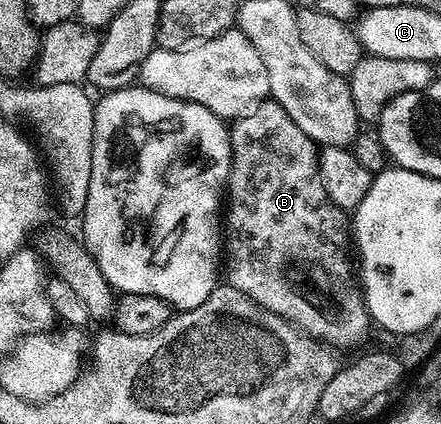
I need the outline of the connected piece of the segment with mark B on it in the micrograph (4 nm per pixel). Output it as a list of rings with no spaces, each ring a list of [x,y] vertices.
[[[274,100],[262,102],[255,111],[244,118],[234,119],[231,131],[231,177],[227,179],[225,191],[225,278],[233,288],[245,292],[257,304],[261,304],[269,312],[281,315],[287,321],[295,323],[306,333],[328,343],[334,343],[339,334],[339,326],[347,338],[355,338],[366,326],[369,326],[369,315],[360,289],[351,283],[351,270],[353,274],[353,262],[347,259],[347,250],[343,245],[349,242],[349,226],[343,223],[344,211],[329,200],[325,188],[319,183],[319,150],[317,144],[289,117],[289,112],[281,108]]]

